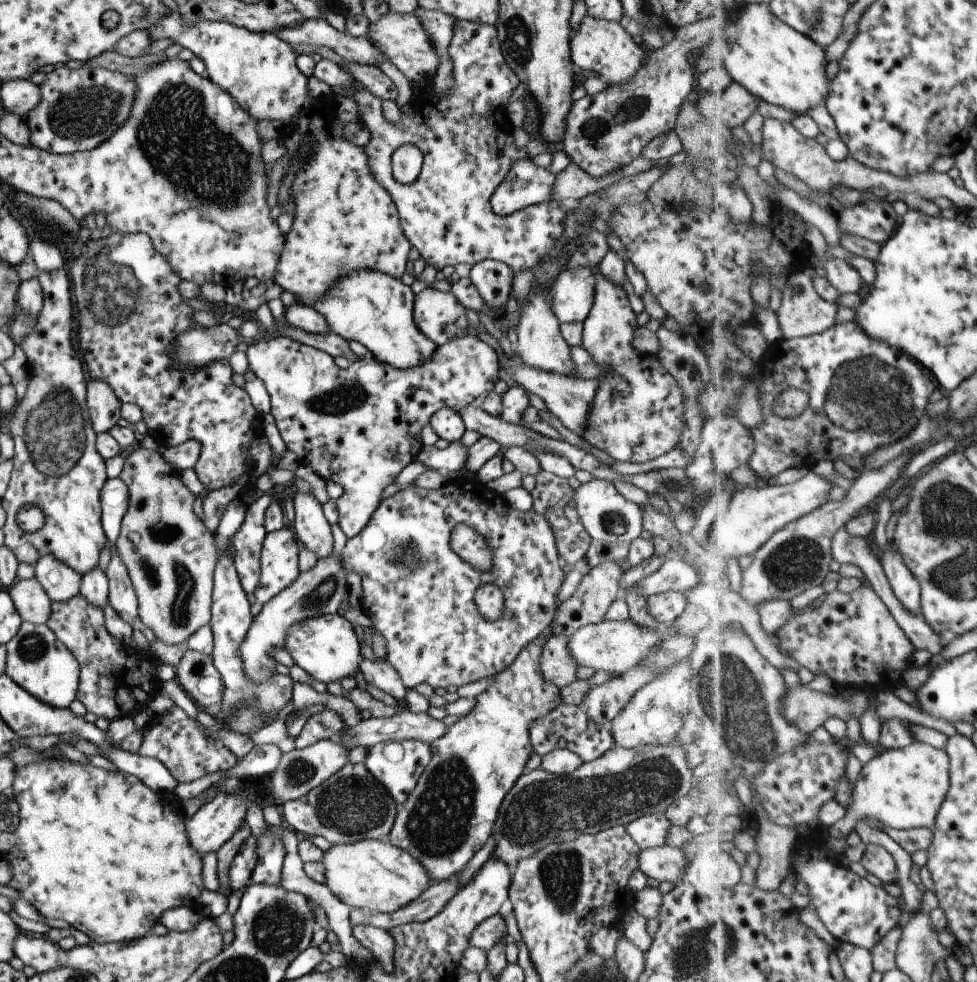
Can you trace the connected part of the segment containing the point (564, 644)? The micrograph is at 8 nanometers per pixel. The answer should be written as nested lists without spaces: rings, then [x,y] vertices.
[[[550,634],[542,650],[544,652],[540,656],[540,668],[542,668],[540,672],[544,680],[560,688],[572,684],[576,680],[576,672],[580,666],[576,664],[576,660],[568,650],[568,638]]]

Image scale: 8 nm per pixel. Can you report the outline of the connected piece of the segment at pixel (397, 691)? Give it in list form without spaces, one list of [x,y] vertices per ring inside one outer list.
[[[363,657],[358,668],[368,683],[392,696],[400,702],[401,706],[404,705],[408,689],[404,686],[398,672],[386,659],[382,659],[380,662],[380,660],[369,660]]]

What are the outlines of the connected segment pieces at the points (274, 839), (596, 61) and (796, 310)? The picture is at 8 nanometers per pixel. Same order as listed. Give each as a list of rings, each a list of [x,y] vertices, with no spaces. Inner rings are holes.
[[[268,826],[266,832],[256,838],[256,852],[258,852],[258,862],[252,872],[252,885],[280,886],[286,852],[278,826]]]
[[[586,14],[576,30],[571,30],[570,54],[575,66],[588,72],[596,72],[610,80],[610,84],[624,84],[628,82],[636,70],[644,64],[644,50],[634,42],[632,35],[628,34],[619,22],[612,22],[594,18]]]
[[[816,269],[803,270],[788,280],[788,288],[783,290],[783,301],[778,313],[785,338],[797,339],[798,337],[822,334],[837,325],[839,305],[826,300],[818,292],[816,282],[814,282],[816,276],[818,276]]]

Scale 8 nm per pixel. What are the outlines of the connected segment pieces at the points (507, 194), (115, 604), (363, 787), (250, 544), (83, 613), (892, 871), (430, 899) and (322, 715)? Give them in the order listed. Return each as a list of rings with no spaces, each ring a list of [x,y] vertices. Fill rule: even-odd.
[[[526,158],[516,160],[508,176],[492,195],[492,210],[498,216],[506,216],[527,206],[542,203],[548,196],[552,196],[552,186],[554,175],[547,169],[536,166]]]
[[[110,547],[111,560],[105,571],[109,582],[109,603],[124,622],[132,624],[139,617],[136,592],[126,565],[120,560],[116,548]]]
[[[350,763],[342,770],[334,772],[328,780],[315,786],[304,796],[280,804],[284,825],[292,828],[299,837],[312,838],[322,836],[330,844],[354,844],[360,840],[387,840],[398,814],[397,802],[390,796],[388,789],[362,763]]]
[[[264,492],[253,503],[247,506],[244,522],[238,532],[232,536],[232,546],[235,549],[234,564],[246,594],[251,594],[260,586],[261,550],[266,536],[264,516],[270,506],[273,496]]]
[[[80,594],[68,602],[52,602],[51,608],[48,628],[78,660],[81,671],[77,699],[84,704],[87,712],[114,721],[144,709],[158,694],[160,686],[160,681],[155,676],[160,664],[151,651],[136,652],[131,646],[118,644],[104,626],[103,608],[88,604]]]
[[[870,843],[861,864],[884,883],[898,883],[900,874],[898,874],[896,858],[884,846]]]
[[[459,874],[440,880],[438,883],[432,882],[426,892],[420,894],[414,902],[410,902],[404,908],[398,908],[392,914],[371,913],[362,908],[352,908],[350,911],[351,926],[376,926],[390,930],[402,924],[424,922],[430,920],[433,916],[440,914],[444,907],[464,886],[460,886],[458,881]]]
[[[326,708],[322,712],[310,716],[308,724],[302,728],[300,736],[294,740],[294,746],[296,749],[303,749],[320,740],[335,739],[335,735],[345,726],[340,714]]]

